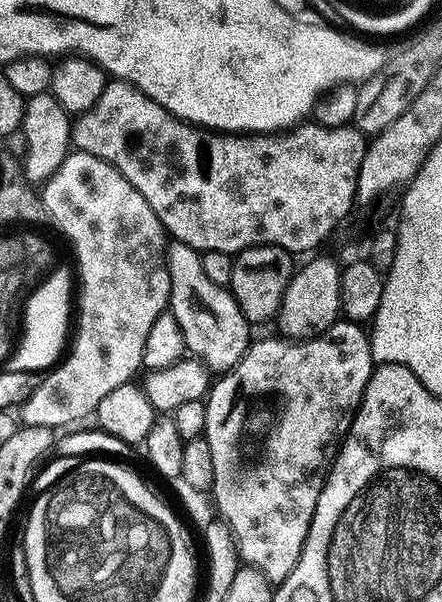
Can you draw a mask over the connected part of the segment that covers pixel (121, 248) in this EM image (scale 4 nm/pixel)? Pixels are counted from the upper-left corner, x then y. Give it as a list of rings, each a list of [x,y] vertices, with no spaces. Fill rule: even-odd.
[[[76,150],[69,152],[62,164],[43,183],[42,197],[50,222],[53,222],[72,241],[76,253],[78,276],[78,317],[74,322],[74,337],[66,357],[52,366],[40,378],[33,394],[19,407],[18,418],[25,426],[50,426],[68,428],[79,418],[95,415],[102,396],[110,396],[114,388],[127,386],[136,373],[141,373],[144,361],[142,348],[146,348],[146,336],[154,320],[169,309],[168,297],[172,277],[166,257],[166,231],[154,208],[146,204],[142,192],[118,172],[106,160]]]

